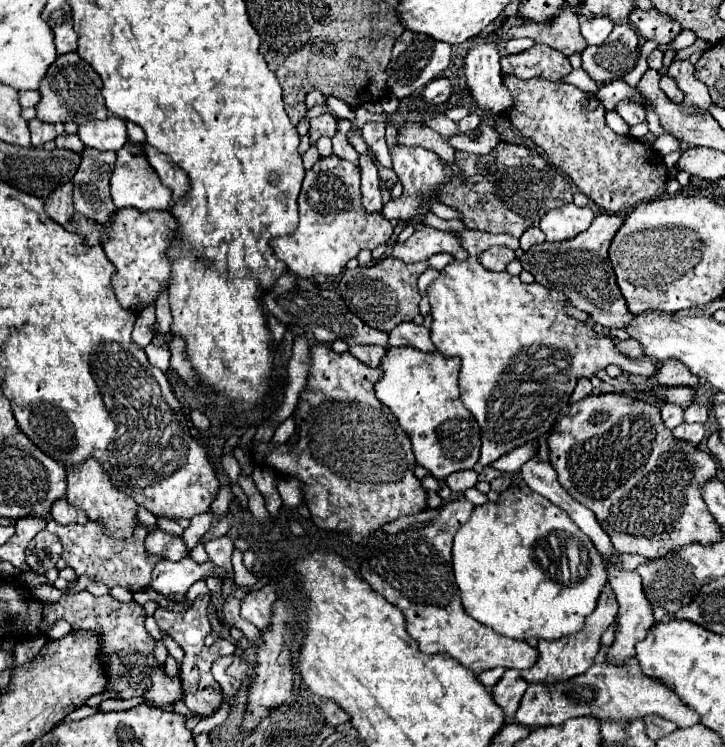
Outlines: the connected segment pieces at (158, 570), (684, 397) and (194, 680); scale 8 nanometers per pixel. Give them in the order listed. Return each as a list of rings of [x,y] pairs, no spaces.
[[[184,558],[180,562],[168,562],[168,560],[160,560],[154,570],[152,570],[152,588],[160,594],[180,594],[184,596],[186,590],[198,582],[204,580],[208,576],[218,576],[218,578],[226,578],[228,574],[214,566],[212,562],[204,562],[202,566],[196,564],[192,558]]]
[[[656,386],[654,396],[686,408],[686,406],[690,406],[690,402],[694,398],[694,392],[692,392],[692,388],[686,388],[686,386],[676,386],[676,388],[660,388],[660,386]]]
[[[198,596],[192,604],[192,608],[188,608],[184,614],[174,614],[174,612],[164,612],[164,610],[156,610],[154,618],[158,622],[158,626],[162,630],[166,630],[184,650],[184,660],[180,664],[180,678],[182,678],[182,688],[186,692],[184,696],[184,704],[194,710],[200,716],[208,716],[212,714],[220,702],[222,702],[222,692],[220,692],[220,684],[212,678],[210,666],[216,658],[220,656],[228,656],[236,652],[236,644],[232,640],[216,640],[212,646],[206,646],[204,640],[206,636],[212,634],[212,624],[208,620],[208,606],[210,606],[210,596]]]

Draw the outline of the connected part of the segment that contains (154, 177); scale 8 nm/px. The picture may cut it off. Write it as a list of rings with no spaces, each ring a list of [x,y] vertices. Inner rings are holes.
[[[124,144],[118,152],[116,152],[116,168],[112,172],[110,184],[112,184],[112,200],[116,204],[116,208],[136,208],[140,212],[148,212],[148,210],[168,210],[170,200],[172,200],[172,192],[170,188],[166,188],[158,174],[152,170],[152,166],[148,164],[148,160],[144,158],[142,146],[140,144]]]

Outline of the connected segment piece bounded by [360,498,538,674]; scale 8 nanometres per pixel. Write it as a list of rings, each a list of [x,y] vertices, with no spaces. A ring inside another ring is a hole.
[[[462,500],[444,502],[434,522],[424,528],[402,530],[398,534],[376,534],[362,548],[360,576],[406,616],[408,634],[426,654],[448,654],[474,674],[496,666],[526,670],[538,660],[538,650],[528,642],[504,638],[492,628],[480,624],[462,608],[460,590],[452,570],[452,538],[470,518],[474,506]]]

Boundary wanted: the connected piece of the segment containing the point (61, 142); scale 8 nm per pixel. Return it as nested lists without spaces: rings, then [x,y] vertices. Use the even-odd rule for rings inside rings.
[[[60,134],[58,138],[56,138],[56,146],[58,148],[64,148],[64,150],[72,150],[72,152],[82,152],[84,150],[84,144],[82,144],[82,140],[74,134],[74,136],[70,136],[70,134]]]

